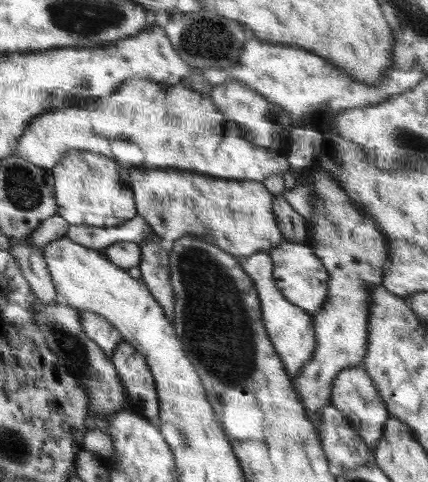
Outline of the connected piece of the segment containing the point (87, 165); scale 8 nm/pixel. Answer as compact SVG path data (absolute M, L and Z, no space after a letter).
M71 150L51 169L57 214L68 224L110 228L124 225L139 214L130 172L108 156L88 150Z

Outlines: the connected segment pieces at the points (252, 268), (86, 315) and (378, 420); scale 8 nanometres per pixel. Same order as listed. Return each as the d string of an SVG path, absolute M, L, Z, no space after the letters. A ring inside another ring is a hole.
M256 252L246 257L236 257L242 269L250 275L256 291L258 291L258 299L260 299L260 311L262 311L262 322L264 328L276 349L276 353L280 355L286 373L292 378L300 374L300 370L304 368L304 364L312 358L314 348L316 348L316 337L313 327L313 317L308 311L288 302L282 291L276 286L273 277L273 262L268 252Z
M78 309L78 313L82 315L84 333L99 343L107 356L111 358L114 350L122 342L123 334L116 330L116 327L107 318L100 316L100 314L81 309Z
M362 365L344 368L336 376L331 388L330 403L346 417L347 422L345 427L352 426L352 429L357 432L361 442L370 451L374 452L380 438L383 438L384 426L390 416L384 399L379 395L374 381Z

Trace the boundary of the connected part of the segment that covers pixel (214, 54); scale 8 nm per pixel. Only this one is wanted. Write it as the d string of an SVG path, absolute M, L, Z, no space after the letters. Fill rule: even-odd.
M208 10L171 16L170 22L164 26L164 30L172 48L176 50L176 54L182 60L186 60L190 66L203 70L234 66L248 40L242 26L236 20L224 18L220 14Z

